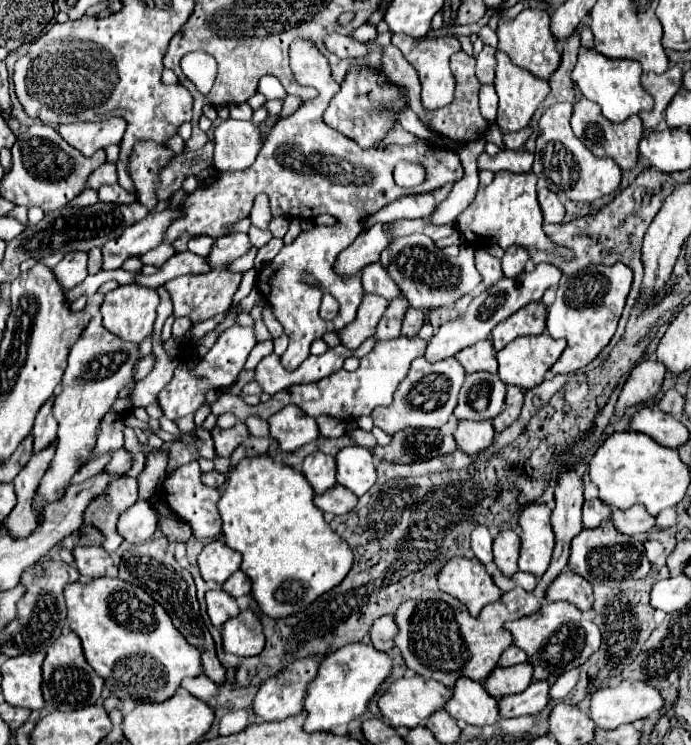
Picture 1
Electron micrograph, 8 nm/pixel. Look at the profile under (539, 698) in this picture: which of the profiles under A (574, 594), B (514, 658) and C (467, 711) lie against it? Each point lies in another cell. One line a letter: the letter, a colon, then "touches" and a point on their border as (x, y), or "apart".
A: apart
B: apart
C: touches (497, 709)

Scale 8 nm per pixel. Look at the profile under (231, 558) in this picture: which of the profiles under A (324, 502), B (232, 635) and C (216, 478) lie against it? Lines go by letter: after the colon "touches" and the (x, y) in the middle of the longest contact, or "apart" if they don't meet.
A: apart
B: apart
C: apart

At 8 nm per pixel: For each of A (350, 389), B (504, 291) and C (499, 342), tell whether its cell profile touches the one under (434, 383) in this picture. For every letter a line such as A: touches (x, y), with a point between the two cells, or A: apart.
A: touches (397, 386)
B: touches (438, 360)
C: apart

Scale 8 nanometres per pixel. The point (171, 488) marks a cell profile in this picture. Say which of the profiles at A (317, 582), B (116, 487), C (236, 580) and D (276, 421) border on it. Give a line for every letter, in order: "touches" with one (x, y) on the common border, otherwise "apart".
A: touches (219, 513)
B: apart
C: apart
D: apart

